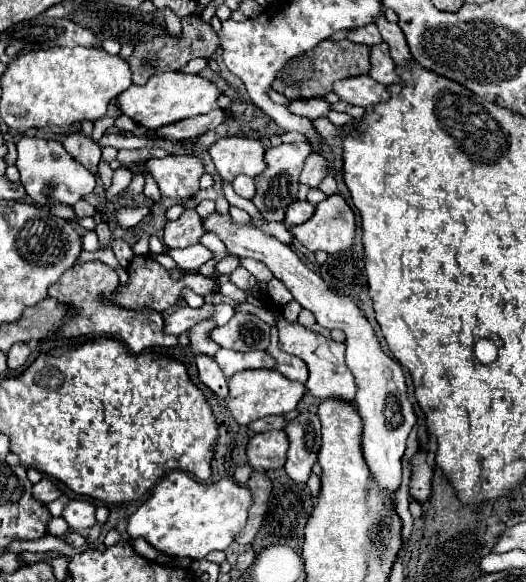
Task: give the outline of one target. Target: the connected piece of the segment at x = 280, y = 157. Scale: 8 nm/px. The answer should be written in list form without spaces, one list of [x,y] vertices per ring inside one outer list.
[[[309,141],[303,143],[281,143],[277,147],[267,149],[265,153],[265,163],[267,169],[265,173],[261,173],[259,177],[255,177],[255,185],[257,185],[257,195],[253,199],[253,203],[257,205],[257,209],[261,211],[261,215],[267,221],[283,221],[285,217],[285,209],[289,207],[289,203],[297,201],[297,191],[299,191],[299,175],[303,171],[303,163],[305,159],[313,153],[313,147]]]

